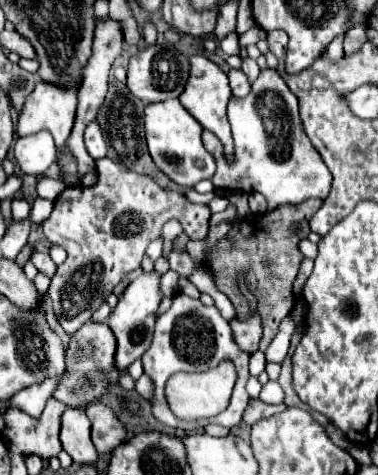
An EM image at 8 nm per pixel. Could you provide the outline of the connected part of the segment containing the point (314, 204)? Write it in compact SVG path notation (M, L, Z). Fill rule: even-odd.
M314 198L314 200L306 200L302 204L296 204L296 206L284 204L272 212L266 212L266 214L252 214L248 218L238 218L236 208L230 204L224 212L212 214L212 218L210 218L210 228L218 226L222 222L228 222L232 228L222 240L218 240L206 252L204 266L212 272L216 288L230 298L230 302L234 304L240 318L248 318L248 314L250 314L250 304L248 304L246 296L242 294L240 286L236 286L240 274L244 276L246 288L252 290L252 294L256 296L256 302L258 302L256 312L260 314L262 328L264 328L258 350L268 348L272 338L278 334L280 322L294 308L292 282L298 274L300 262L304 260L302 252L298 250L298 244L302 238L308 236L308 232L310 232L308 222L318 212L320 206L322 206L322 200Z

